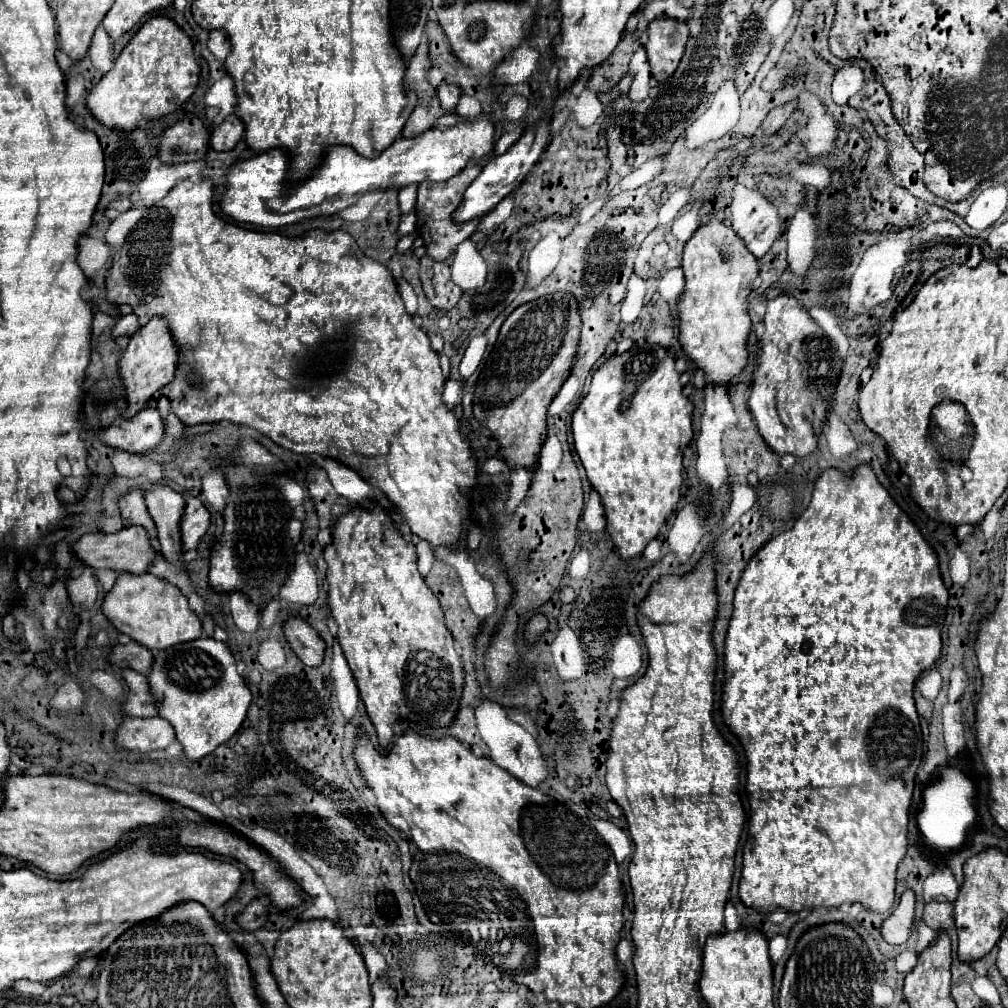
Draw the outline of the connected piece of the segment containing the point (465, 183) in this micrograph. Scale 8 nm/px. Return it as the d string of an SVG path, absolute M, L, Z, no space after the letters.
M469 163L459 175L455 175L453 179L447 179L443 183L435 183L435 181L423 181L419 185L419 195L417 195L417 205L421 205L423 209L417 209L417 225L419 231L423 231L423 239L425 239L425 247L427 247L427 255L431 259L437 261L445 261L451 253L455 253L455 249L473 237L473 233L477 231L477 225L481 219L473 219L467 223L455 223L453 221L453 211L459 207L465 189L471 185L471 181L479 175L479 167L475 163Z

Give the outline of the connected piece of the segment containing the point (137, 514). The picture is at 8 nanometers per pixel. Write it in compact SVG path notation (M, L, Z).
M133 487L127 495L123 495L119 499L119 511L121 511L121 521L123 521L123 527L129 527L129 525L139 525L143 527L147 533L149 533L149 539L155 539L157 537L157 529L155 529L155 523L145 507L145 499L143 499L143 491Z

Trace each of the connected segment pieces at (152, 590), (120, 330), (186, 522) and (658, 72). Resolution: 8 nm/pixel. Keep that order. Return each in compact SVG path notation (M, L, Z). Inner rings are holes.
M119 573L113 589L103 599L101 611L119 633L129 635L147 649L167 649L177 643L199 639L203 633L201 619L189 609L187 597L169 581L153 577L151 573Z
M133 313L123 315L117 319L117 323L111 327L111 335L119 337L119 335L133 335L137 331L137 317Z
M187 499L185 513L181 517L181 551L195 549L201 537L209 529L209 511L199 499Z
M661 17L649 23L647 37L649 41L645 49L647 49L647 57L651 65L651 75L663 83L675 73L685 53L689 27L687 23L677 23L677 19Z

